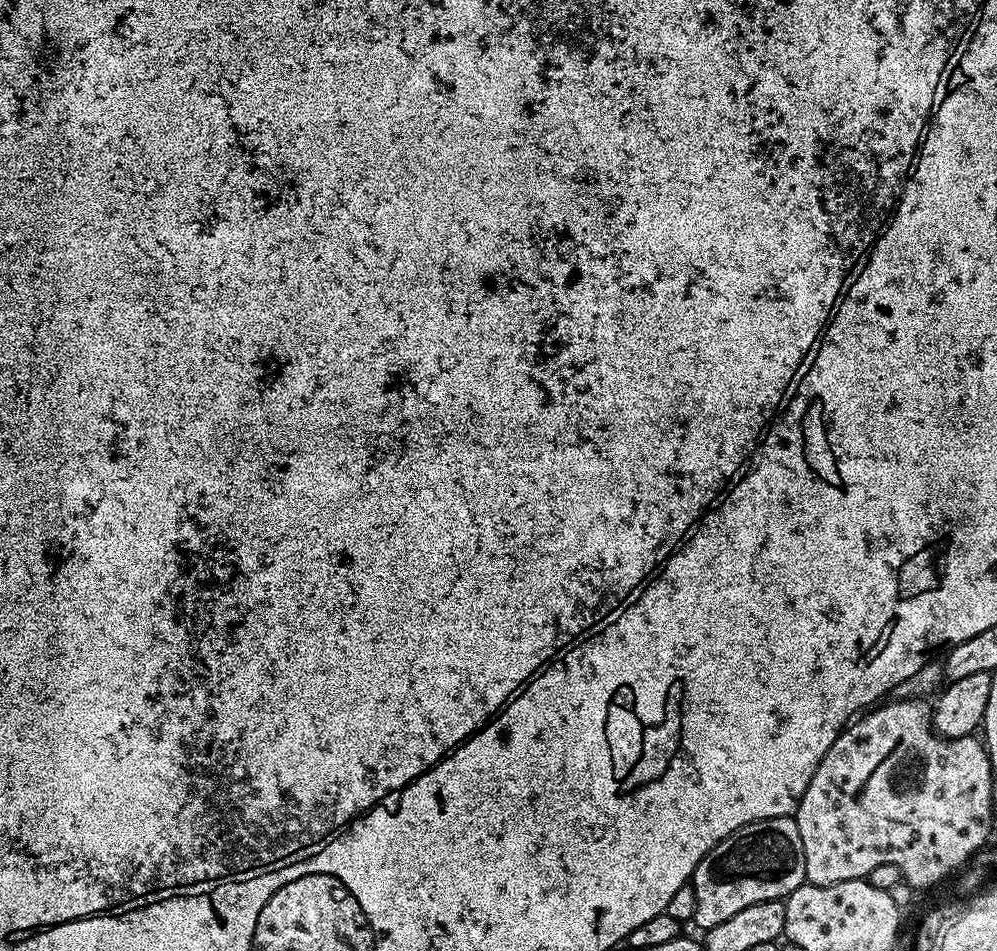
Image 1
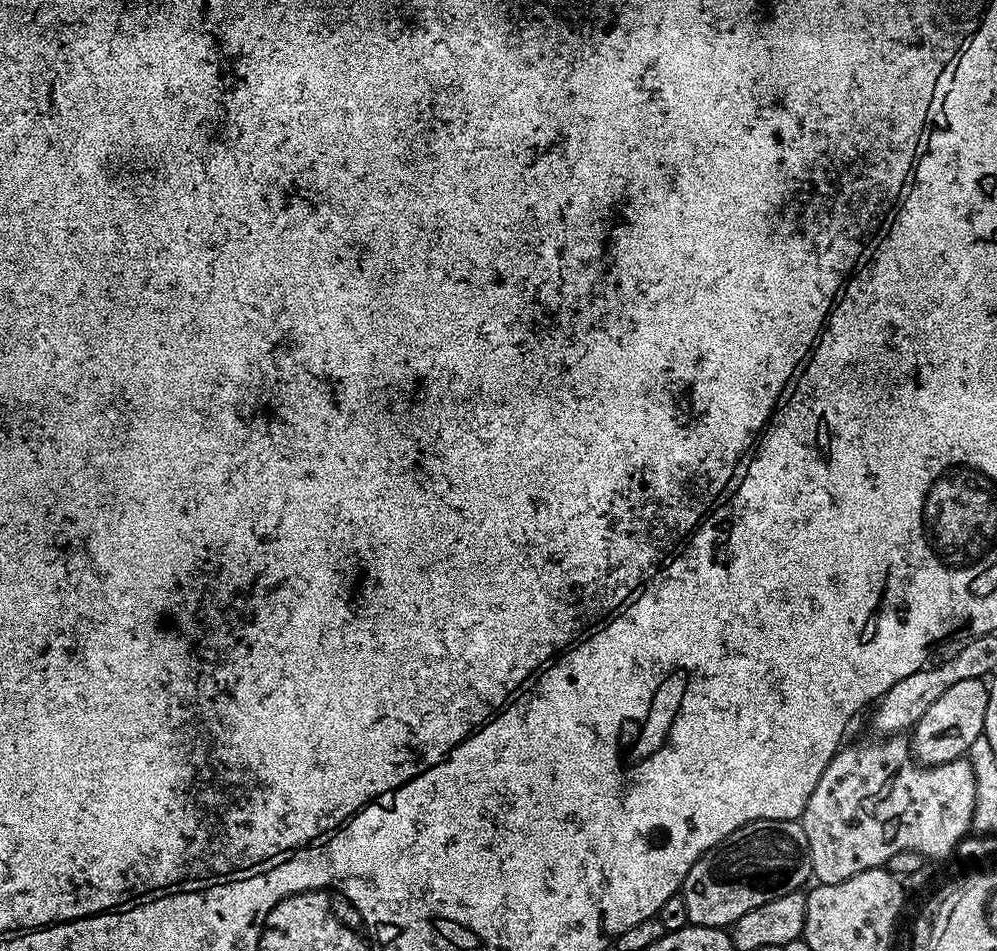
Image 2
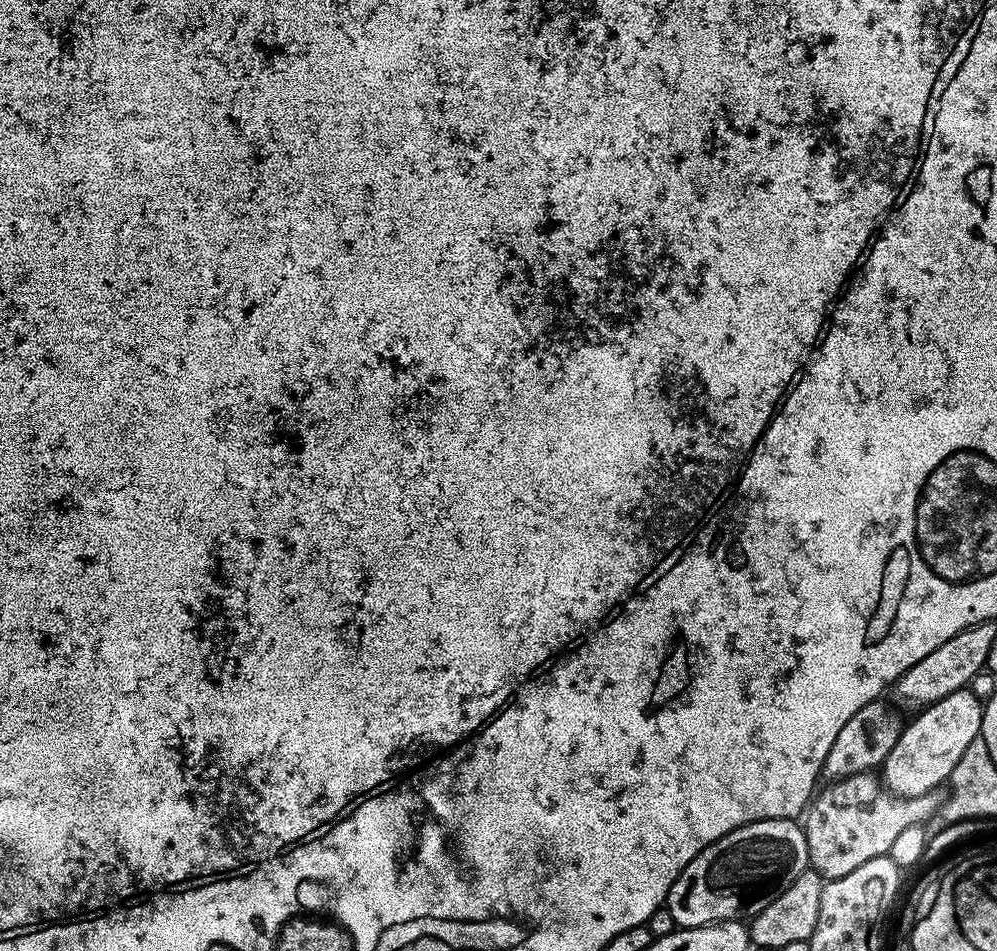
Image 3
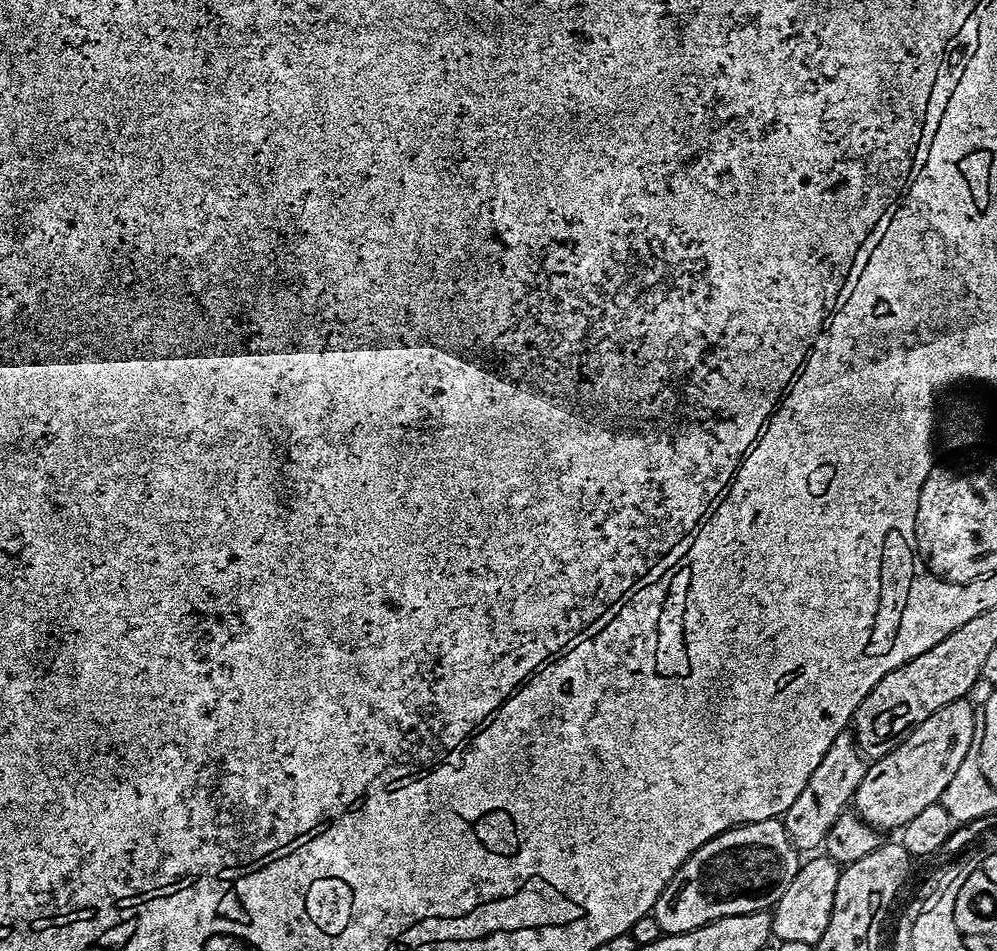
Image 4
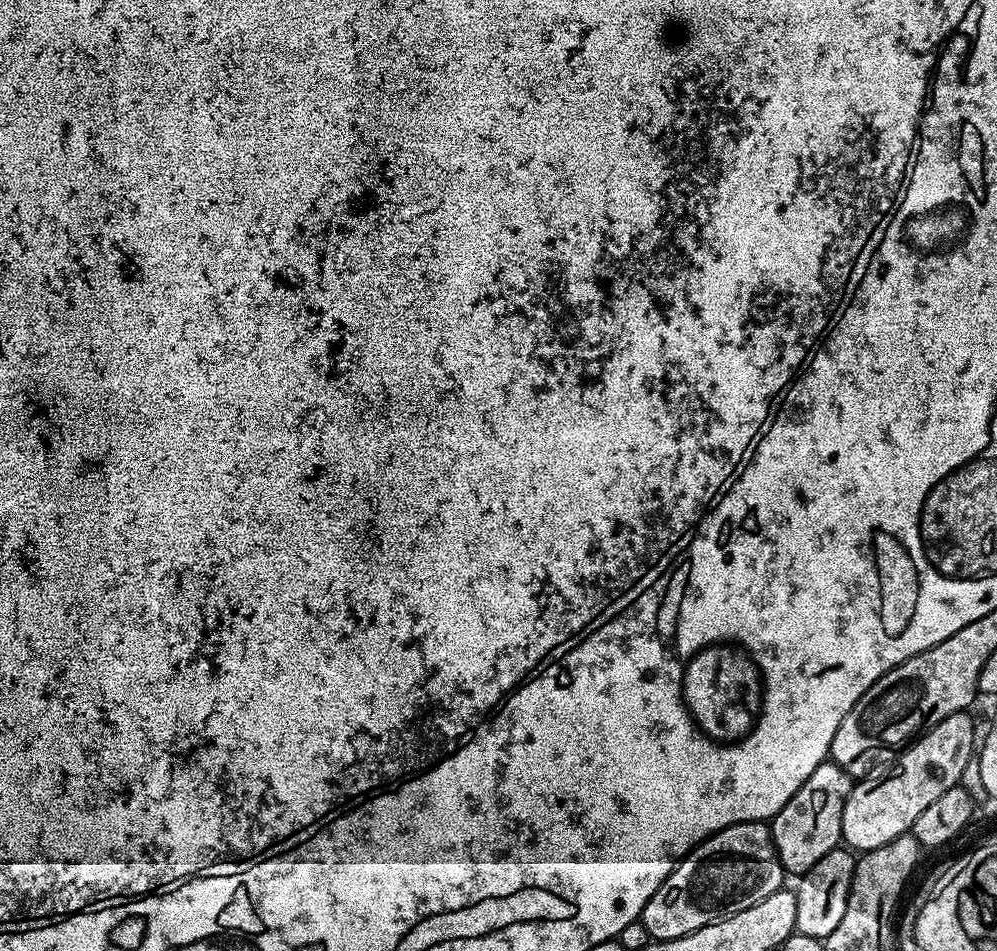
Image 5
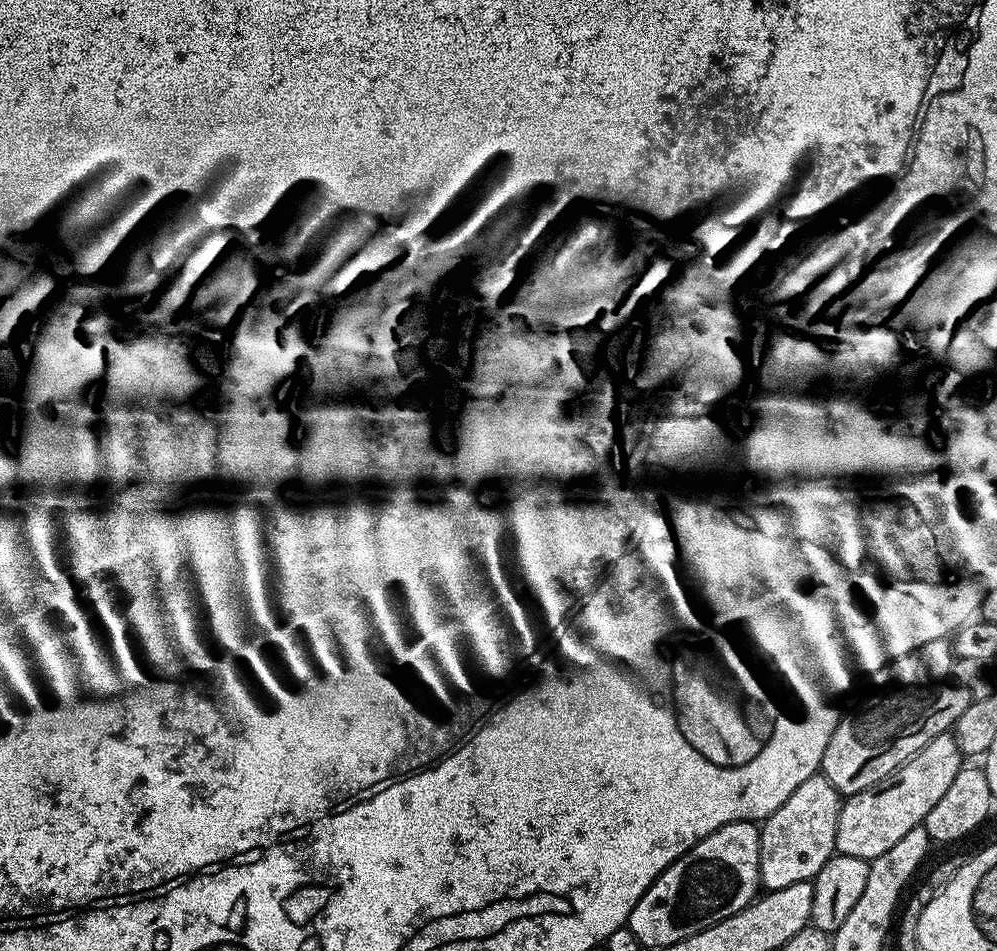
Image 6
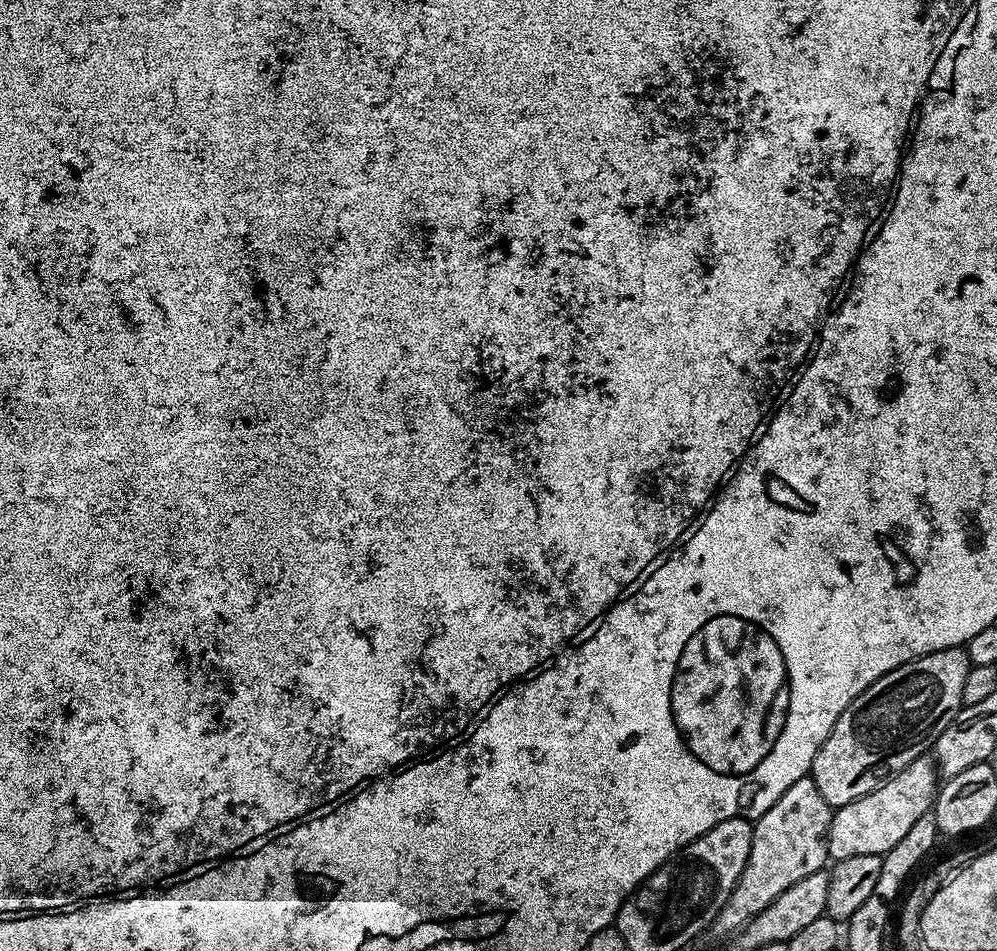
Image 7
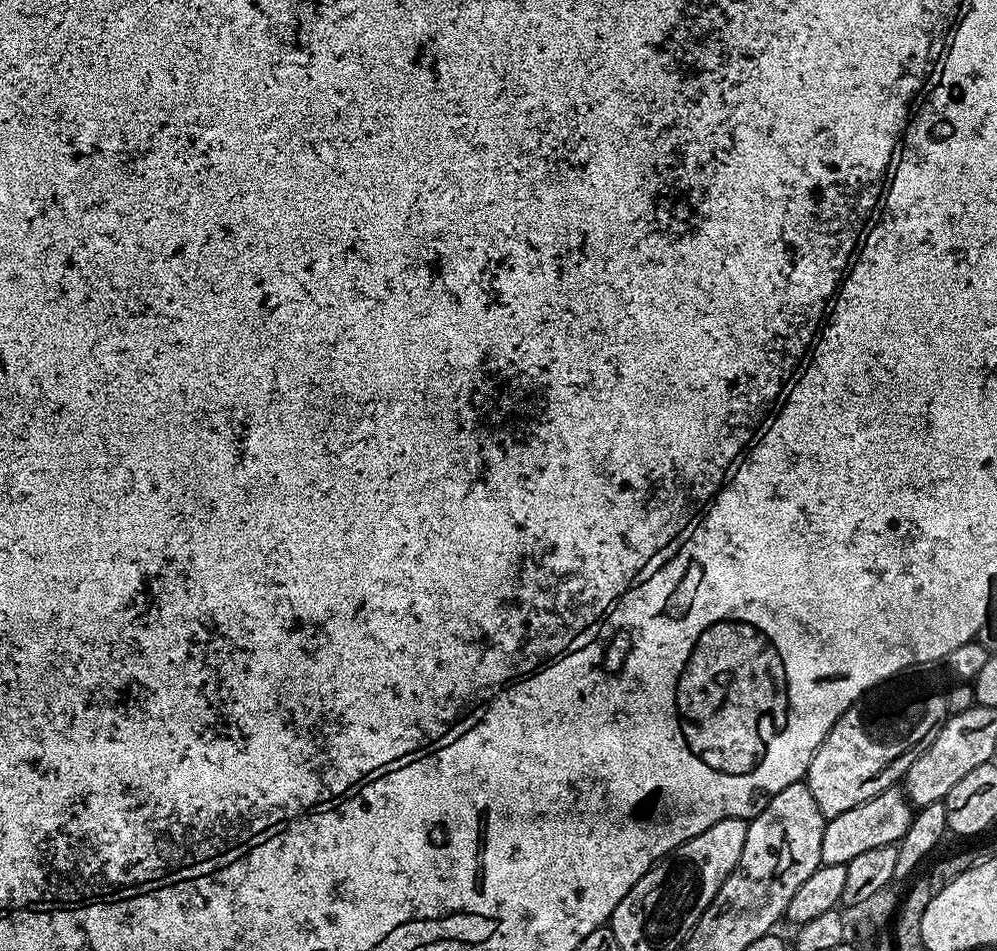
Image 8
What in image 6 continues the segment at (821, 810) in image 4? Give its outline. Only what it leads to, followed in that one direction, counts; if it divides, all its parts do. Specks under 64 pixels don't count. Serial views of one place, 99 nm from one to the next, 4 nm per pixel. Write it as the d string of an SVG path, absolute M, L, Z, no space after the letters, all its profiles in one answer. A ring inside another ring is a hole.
M822 774L806 778L774 814L759 825L760 882L767 891L794 886L794 882L813 881L836 852L836 831L842 797Z

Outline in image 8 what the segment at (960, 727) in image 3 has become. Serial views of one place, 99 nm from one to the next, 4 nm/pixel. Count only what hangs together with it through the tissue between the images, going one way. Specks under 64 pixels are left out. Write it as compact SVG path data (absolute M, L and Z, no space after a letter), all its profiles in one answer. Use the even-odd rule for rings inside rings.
M893 786L882 790L874 798L831 817L822 834L821 864L849 864L865 850L878 850L878 846L899 845L914 815L913 805L905 796L905 789Z

